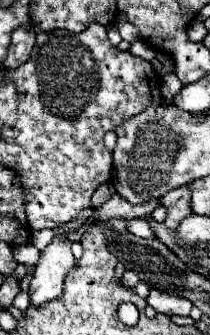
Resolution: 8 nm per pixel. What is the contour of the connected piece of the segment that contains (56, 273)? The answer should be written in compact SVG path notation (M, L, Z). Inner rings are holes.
M56 236L42 252L30 282L32 304L44 304L60 296L64 288L64 276L76 266L70 250L70 240L66 236Z

